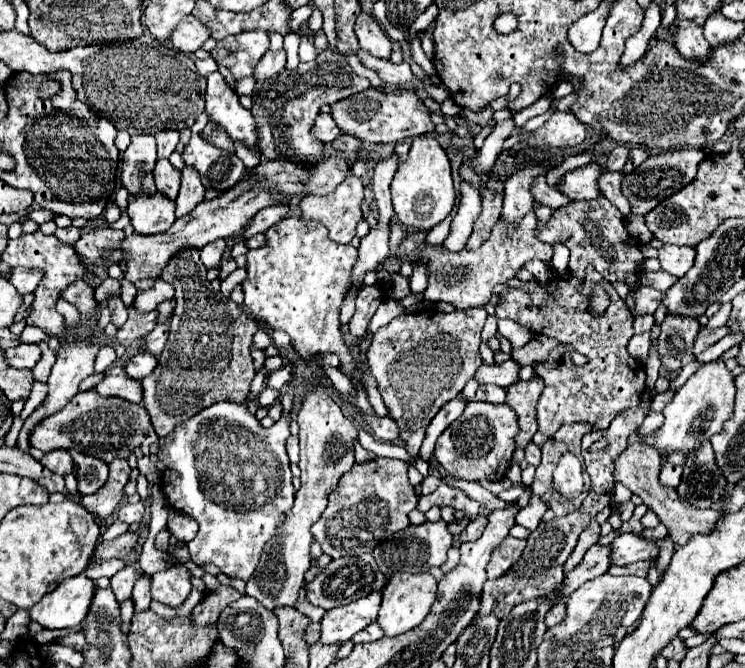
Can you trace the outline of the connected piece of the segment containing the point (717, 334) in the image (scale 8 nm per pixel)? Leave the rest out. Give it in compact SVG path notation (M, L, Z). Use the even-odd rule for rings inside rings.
M700 327L700 333L696 335L696 345L692 347L692 353L694 355L698 355L698 353L702 353L708 345L714 345L718 339L722 339L726 335L726 329L714 329L714 331L710 331L708 333L708 329L706 327Z

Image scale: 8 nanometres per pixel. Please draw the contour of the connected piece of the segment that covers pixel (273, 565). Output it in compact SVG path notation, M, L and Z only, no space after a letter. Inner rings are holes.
M308 383L308 385L312 389L304 395L300 411L298 411L298 419L296 419L298 427L300 427L300 461L298 461L298 467L302 471L302 475L300 475L302 487L296 491L294 505L288 511L288 517L284 517L284 525L280 525L280 529L276 529L276 537L272 541L268 541L268 545L264 545L264 555L258 561L254 577L250 577L250 581L246 583L246 595L260 601L266 609L276 609L280 605L296 607L298 591L304 585L304 571L310 567L310 541L314 539L312 533L310 533L310 527L320 519L320 513L326 509L328 495L336 487L338 479L344 473L348 473L354 465L354 445L356 445L356 439L358 439L358 429L352 425L350 419L344 417L344 413L340 411L340 405L320 385L316 385L316 387L312 383Z

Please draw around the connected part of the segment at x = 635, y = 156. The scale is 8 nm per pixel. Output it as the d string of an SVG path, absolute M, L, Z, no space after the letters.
M632 147L632 151L628 153L628 161L626 161L626 165L624 165L620 171L624 171L624 175L630 173L630 171L636 169L636 167L640 165L640 161L644 161L646 157L648 157L648 153L646 153L642 147Z

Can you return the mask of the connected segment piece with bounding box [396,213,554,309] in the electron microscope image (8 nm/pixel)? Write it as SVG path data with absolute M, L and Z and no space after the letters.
M528 213L522 219L520 227L502 225L498 221L490 239L484 241L484 245L480 245L474 251L462 249L458 253L450 253L450 251L442 249L440 245L428 245L424 241L426 239L424 233L408 233L400 243L396 257L406 257L410 261L410 265L424 263L426 273L428 273L428 287L422 295L424 301L432 301L432 303L446 301L446 303L452 303L456 309L482 307L490 301L492 287L516 277L516 271L522 269L522 265L526 261L530 261L530 259L550 261L552 259L552 253L554 253L552 245L536 239L534 227L536 227L534 213Z

